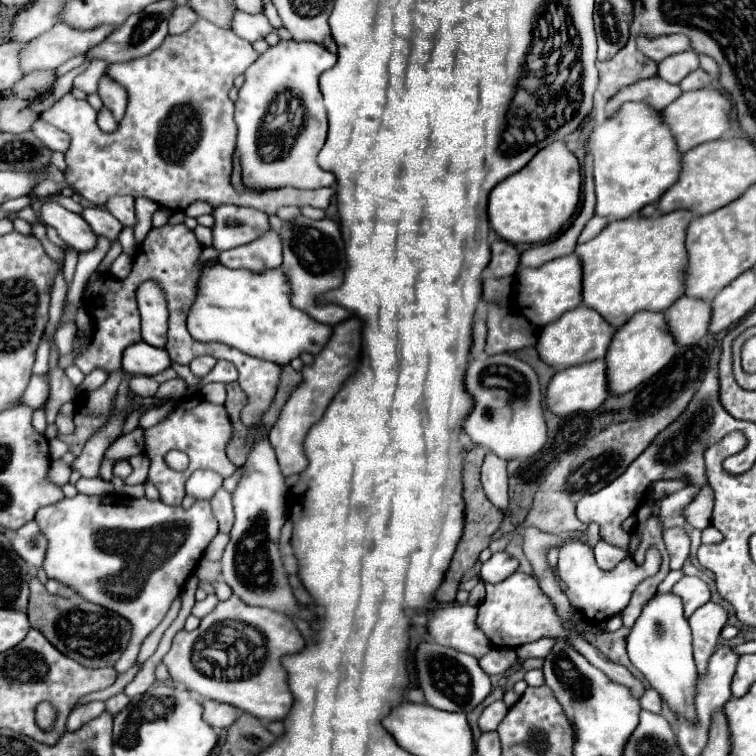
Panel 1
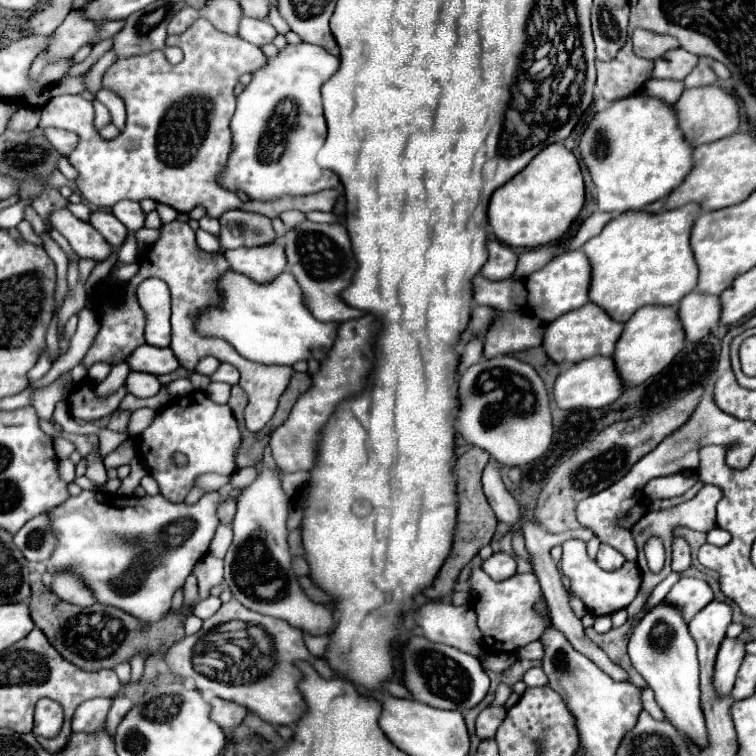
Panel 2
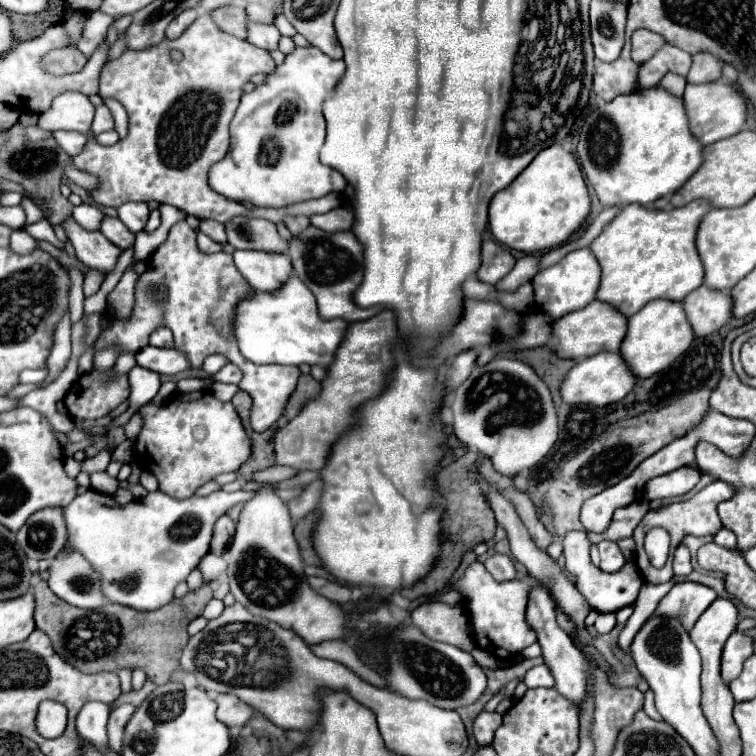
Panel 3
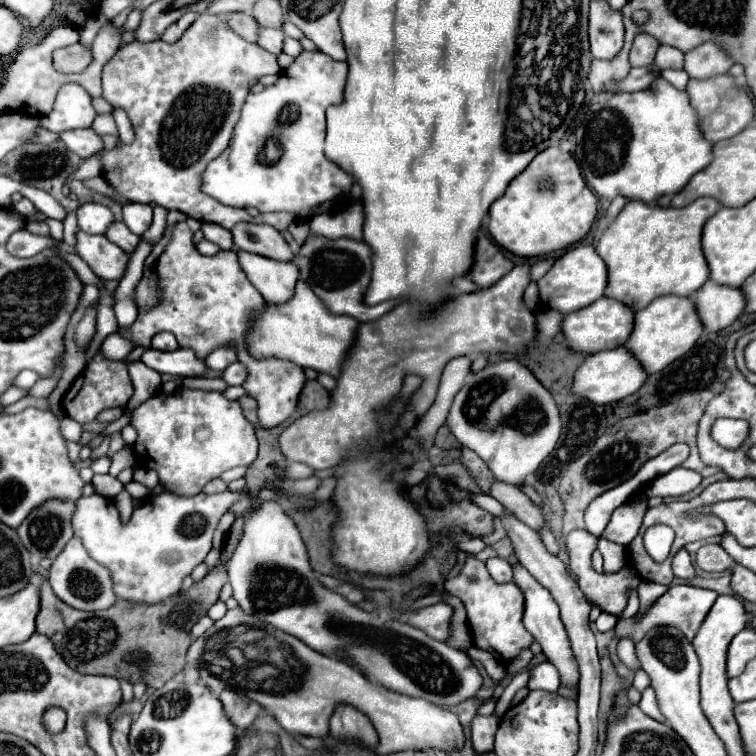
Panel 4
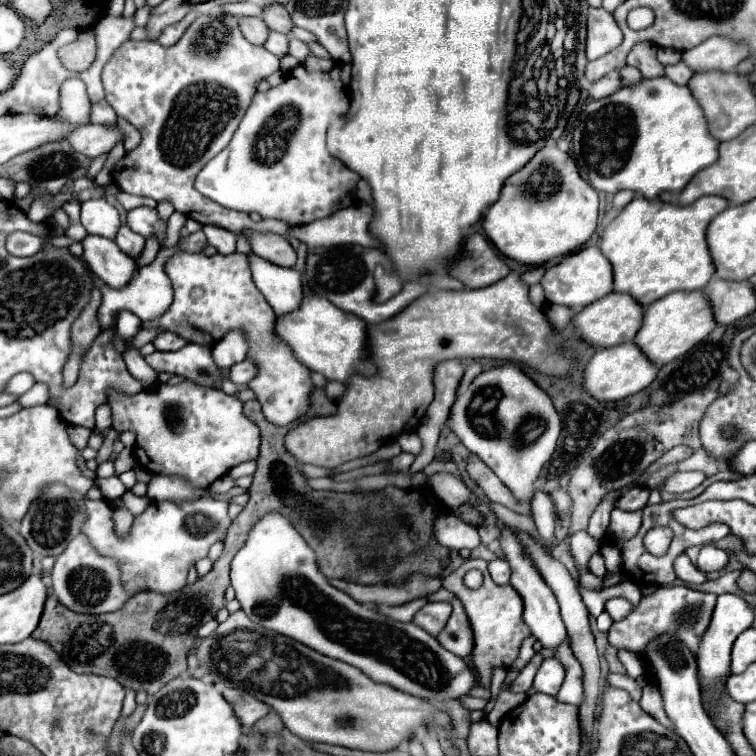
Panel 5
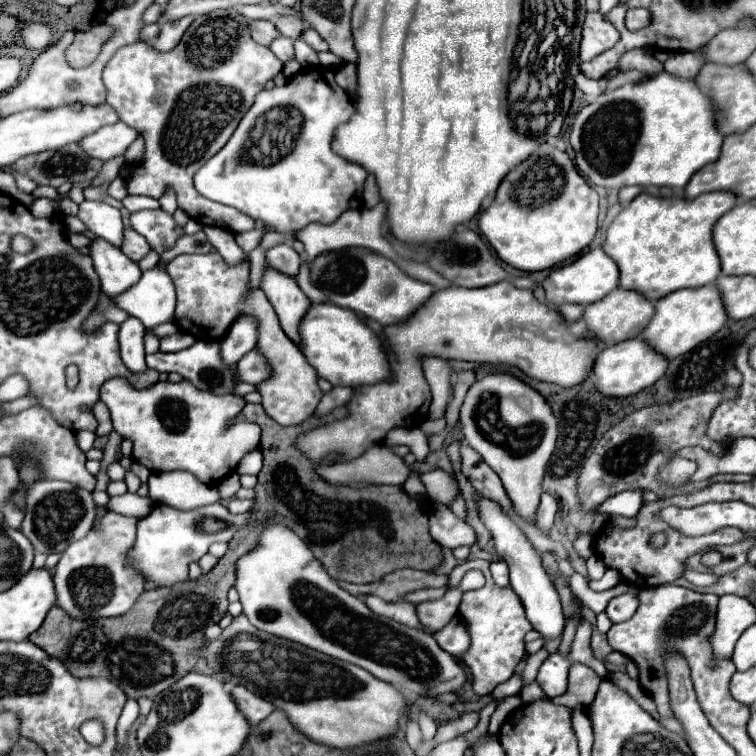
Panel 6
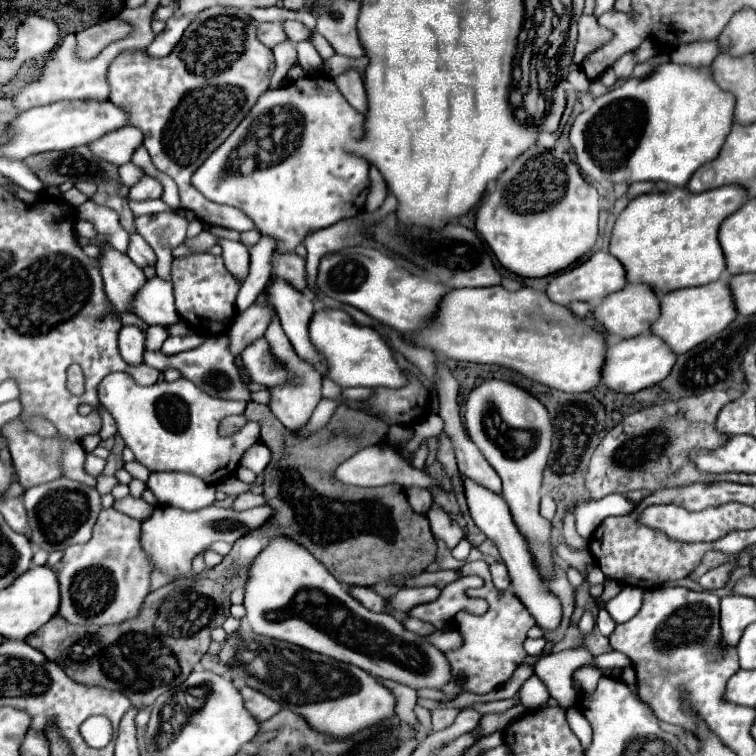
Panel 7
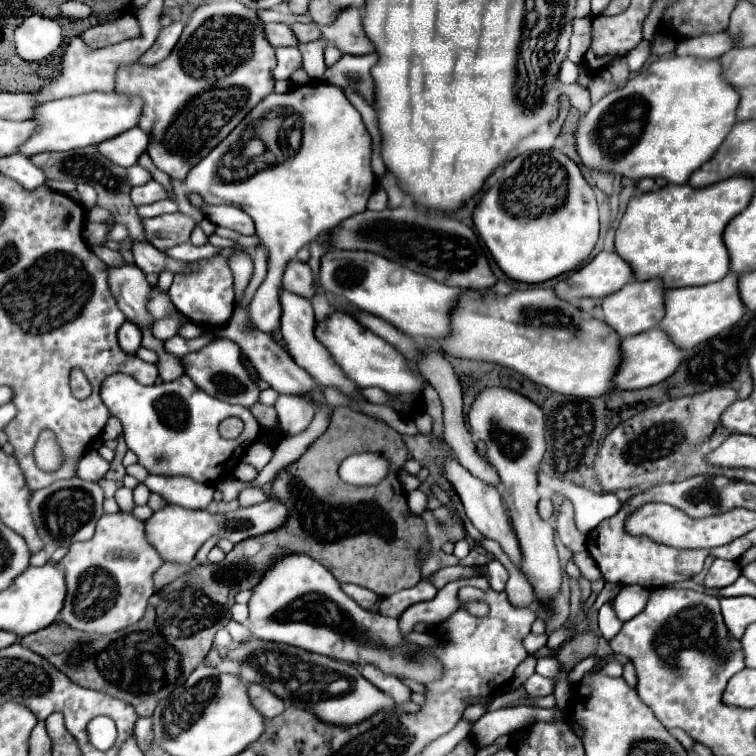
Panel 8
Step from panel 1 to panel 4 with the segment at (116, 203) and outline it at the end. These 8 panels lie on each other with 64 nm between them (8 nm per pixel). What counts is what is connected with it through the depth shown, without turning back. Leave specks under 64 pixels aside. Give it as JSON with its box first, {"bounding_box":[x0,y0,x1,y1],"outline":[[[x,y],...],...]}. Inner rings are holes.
{"bounding_box":[122,204,152,234],"outline":[[[126,204],[122,208],[124,222],[134,234],[144,234],[152,224],[152,206],[148,204]]]}

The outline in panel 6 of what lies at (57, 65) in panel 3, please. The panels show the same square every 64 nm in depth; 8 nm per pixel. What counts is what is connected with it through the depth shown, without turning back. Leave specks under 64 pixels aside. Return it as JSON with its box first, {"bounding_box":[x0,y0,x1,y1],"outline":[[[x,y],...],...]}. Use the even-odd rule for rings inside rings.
{"bounding_box":[66,24,112,68],"outline":[[[98,24],[86,32],[76,32],[76,40],[72,42],[72,46],[66,52],[68,62],[74,68],[82,68],[82,66],[92,64],[96,60],[96,56],[100,54],[102,44],[110,36],[112,36],[112,26],[108,26],[108,24]]]}

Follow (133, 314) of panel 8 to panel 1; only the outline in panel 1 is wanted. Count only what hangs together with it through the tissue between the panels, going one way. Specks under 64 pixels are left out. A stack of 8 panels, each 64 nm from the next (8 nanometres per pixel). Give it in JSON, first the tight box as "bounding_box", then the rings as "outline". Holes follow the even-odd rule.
{"bounding_box":[40,202,98,254],"outline":[[[48,202],[42,206],[42,212],[40,212],[40,220],[46,224],[46,226],[52,226],[58,230],[60,238],[72,246],[76,252],[84,254],[92,248],[96,248],[96,240],[98,236],[92,232],[92,228],[88,226],[88,222],[74,214],[74,212],[68,212],[66,208],[62,208],[58,202]]]}

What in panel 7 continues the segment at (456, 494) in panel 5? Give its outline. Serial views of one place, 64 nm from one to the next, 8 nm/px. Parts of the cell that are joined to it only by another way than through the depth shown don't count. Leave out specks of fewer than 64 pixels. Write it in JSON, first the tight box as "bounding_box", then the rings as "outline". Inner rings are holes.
{"bounding_box":[336,446,434,488],"outline":[[[372,446],[372,448],[364,448],[360,452],[356,452],[354,456],[350,456],[348,460],[344,460],[338,468],[336,468],[336,478],[344,484],[352,484],[352,486],[384,486],[384,484],[400,484],[404,488],[410,486],[422,486],[422,488],[430,488],[434,486],[434,480],[422,472],[422,470],[414,470],[404,458],[400,458],[390,446]]]}

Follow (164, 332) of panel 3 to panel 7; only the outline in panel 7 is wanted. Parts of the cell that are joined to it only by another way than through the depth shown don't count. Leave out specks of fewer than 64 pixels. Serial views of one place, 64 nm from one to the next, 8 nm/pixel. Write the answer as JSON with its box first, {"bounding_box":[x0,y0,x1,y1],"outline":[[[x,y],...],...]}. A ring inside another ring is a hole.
{"bounding_box":[162,334,206,356],"outline":[[[194,334],[194,336],[170,336],[164,344],[162,344],[162,352],[168,356],[174,356],[174,354],[180,354],[180,352],[186,352],[186,350],[192,350],[192,348],[198,348],[200,344],[204,344],[204,338],[206,336],[200,336],[200,334]]]}

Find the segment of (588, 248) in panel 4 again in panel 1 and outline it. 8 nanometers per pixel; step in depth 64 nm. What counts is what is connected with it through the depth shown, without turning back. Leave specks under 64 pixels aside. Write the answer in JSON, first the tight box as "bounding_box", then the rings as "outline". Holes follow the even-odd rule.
{"bounding_box":[516,252,582,328],"outline":[[[574,252],[552,262],[546,262],[540,268],[518,268],[516,278],[518,278],[516,306],[520,314],[538,328],[556,322],[564,312],[582,304],[582,262]]]}

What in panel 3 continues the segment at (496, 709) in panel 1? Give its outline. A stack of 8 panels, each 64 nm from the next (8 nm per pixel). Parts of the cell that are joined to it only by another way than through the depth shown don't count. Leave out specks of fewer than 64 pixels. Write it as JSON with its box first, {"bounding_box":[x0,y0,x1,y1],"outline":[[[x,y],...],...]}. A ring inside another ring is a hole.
{"bounding_box":[474,712,503,746],"outline":[[[480,712],[474,720],[474,738],[478,746],[490,746],[494,740],[494,732],[502,724],[503,715],[494,712]]]}

